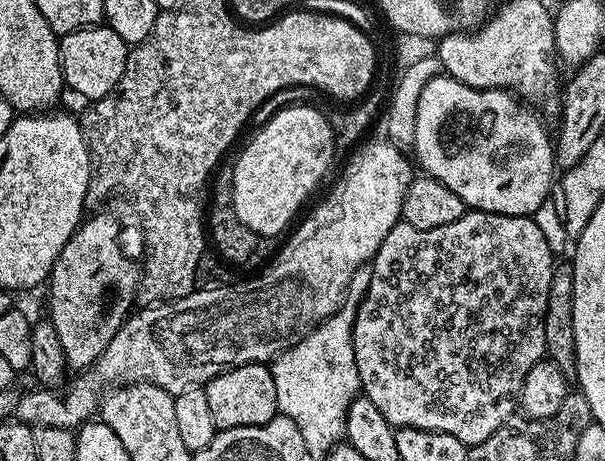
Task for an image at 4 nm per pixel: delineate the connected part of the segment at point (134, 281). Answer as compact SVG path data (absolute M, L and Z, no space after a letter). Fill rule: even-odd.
M94 215L78 224L74 236L64 245L50 270L50 324L64 345L71 368L89 369L108 349L108 345L130 318L134 294L140 291L140 270L122 252L118 227L106 215Z

